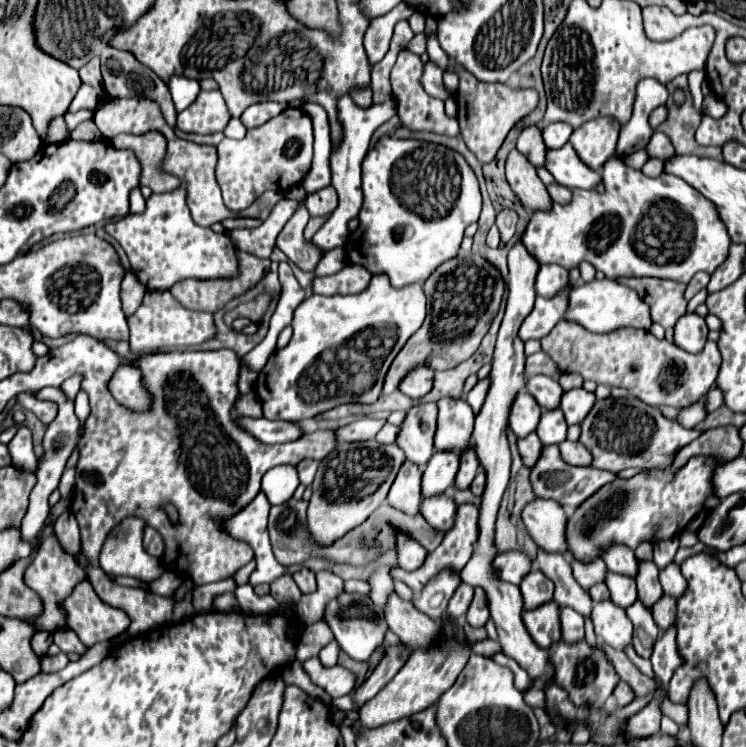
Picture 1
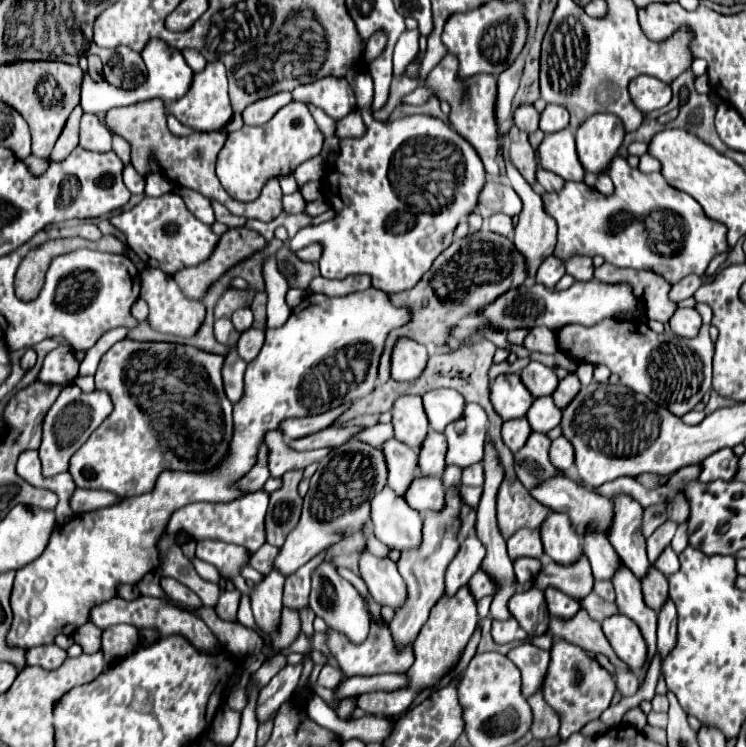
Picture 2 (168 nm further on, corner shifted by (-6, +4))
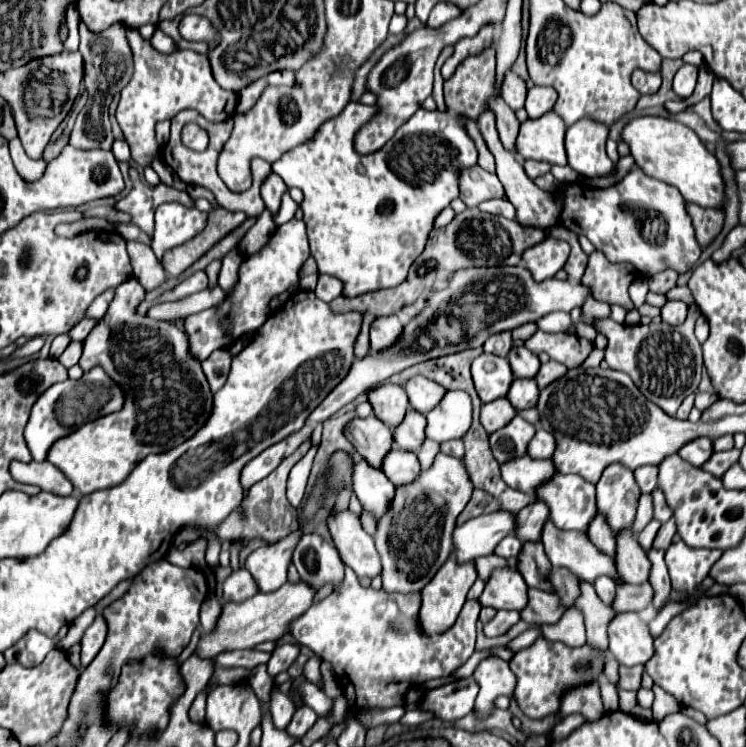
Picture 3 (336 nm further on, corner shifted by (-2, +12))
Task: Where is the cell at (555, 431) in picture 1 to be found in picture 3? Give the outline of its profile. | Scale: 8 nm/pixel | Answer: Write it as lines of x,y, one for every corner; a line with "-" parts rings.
516,378
510,386
510,392
508,392
508,400
512,402
512,406
516,410
528,410
528,408
534,408
536,406
536,400
540,396
540,388
536,384
536,380
520,380

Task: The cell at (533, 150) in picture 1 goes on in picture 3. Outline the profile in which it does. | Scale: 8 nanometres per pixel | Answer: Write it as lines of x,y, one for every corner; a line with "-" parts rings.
508,72
502,84
502,100
516,112
524,108
524,96
526,96
526,82
518,78
514,72

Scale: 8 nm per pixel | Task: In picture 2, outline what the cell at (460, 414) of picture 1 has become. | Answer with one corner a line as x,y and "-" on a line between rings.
430,390
422,394
422,402
428,424
436,432
444,432
446,424
458,420
460,410
464,410
464,398
456,390

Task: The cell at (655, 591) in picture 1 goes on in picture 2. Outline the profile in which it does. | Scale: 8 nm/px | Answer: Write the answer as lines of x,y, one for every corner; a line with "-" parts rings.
626,494
612,496
614,516
608,530
608,540
620,560
632,568
632,572
640,578
650,568
644,544
646,538
640,532
642,526
642,506

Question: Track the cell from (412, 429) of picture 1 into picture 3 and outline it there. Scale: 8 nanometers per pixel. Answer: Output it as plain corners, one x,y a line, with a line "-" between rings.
384,384
384,386
372,388
368,392
368,400
374,408
376,418
380,418
390,430
396,428
396,424
400,424
400,420
404,420
404,412
408,412
408,408
410,408
404,388
394,386
394,384

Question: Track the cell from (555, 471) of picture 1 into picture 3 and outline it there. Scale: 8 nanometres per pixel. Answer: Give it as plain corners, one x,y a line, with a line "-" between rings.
516,416
508,426
490,434
492,454
500,464
514,460
516,456
526,456
528,444
536,434
536,426
526,422
522,416

